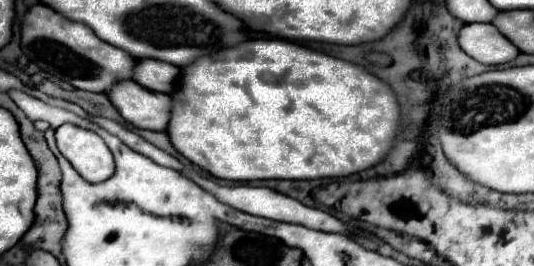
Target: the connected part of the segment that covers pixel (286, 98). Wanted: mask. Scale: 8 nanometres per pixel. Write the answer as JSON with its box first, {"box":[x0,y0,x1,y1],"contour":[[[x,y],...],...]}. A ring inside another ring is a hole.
{"box":[168,38,400,182],"contour":[[[256,38],[248,42],[240,42],[230,48],[222,48],[218,52],[212,52],[208,56],[196,58],[188,68],[182,68],[180,82],[172,96],[172,110],[170,110],[170,122],[168,122],[168,138],[172,146],[188,158],[192,164],[200,166],[202,170],[210,172],[214,178],[220,180],[232,180],[232,182],[248,182],[248,180],[268,180],[268,178],[286,178],[286,180],[312,180],[312,178],[344,178],[362,170],[372,168],[374,164],[382,162],[386,152],[392,148],[398,120],[400,120],[400,106],[398,100],[388,84],[378,80],[374,74],[370,74],[366,68],[328,56],[324,52],[310,50],[302,44],[282,40],[282,38]]]}

